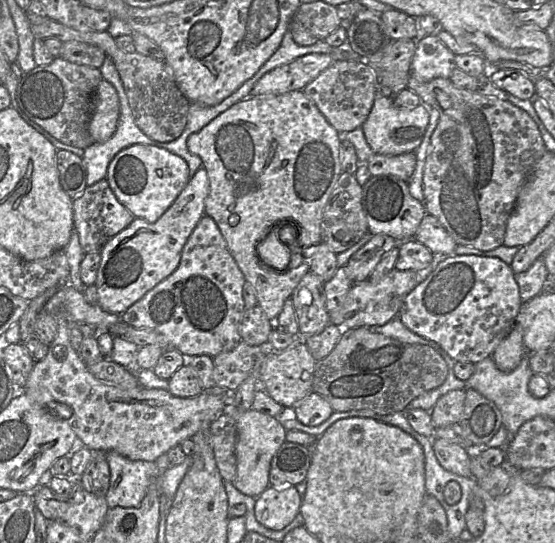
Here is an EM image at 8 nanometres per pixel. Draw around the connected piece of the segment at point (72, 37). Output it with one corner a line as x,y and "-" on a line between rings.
50,18
41,24
32,24
32,31
35,38
45,39
50,37
56,38
62,42
83,42
96,45
103,49
107,57
110,57
116,65
134,116
135,123
140,128
140,130
149,138
159,142
172,142
179,138
179,136
183,133
188,122
188,113
191,106
191,101
179,88
170,67
165,61
156,60
151,57
139,54
138,52
126,53
122,51
117,47
115,38
113,38
108,33
108,31
81,31
68,27

